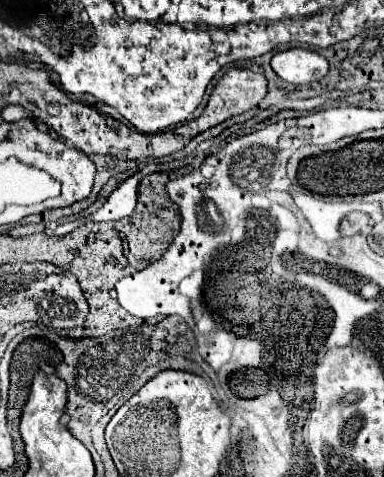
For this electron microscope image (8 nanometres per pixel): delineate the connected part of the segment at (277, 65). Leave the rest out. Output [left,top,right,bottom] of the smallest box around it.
[271,48,329,84]

